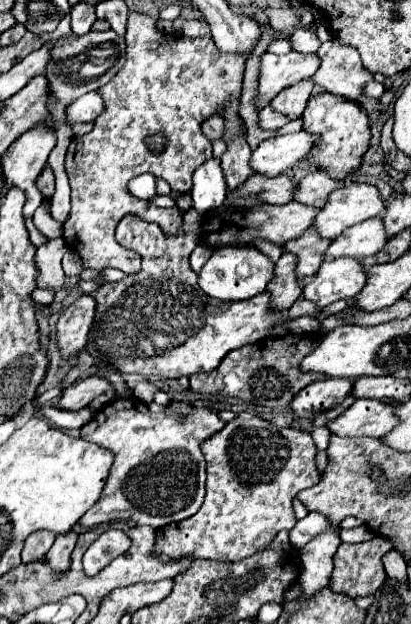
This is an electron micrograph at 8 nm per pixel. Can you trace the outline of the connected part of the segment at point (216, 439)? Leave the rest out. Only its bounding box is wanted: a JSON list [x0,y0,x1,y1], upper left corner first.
[155,417,321,561]

